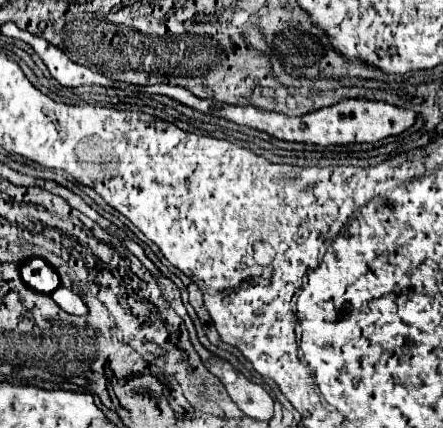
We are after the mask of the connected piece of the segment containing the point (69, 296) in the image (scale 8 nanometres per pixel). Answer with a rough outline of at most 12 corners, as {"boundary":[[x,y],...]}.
{"boundary":[[58,287],[52,299],[68,313],[86,313],[84,301],[66,287]]}

